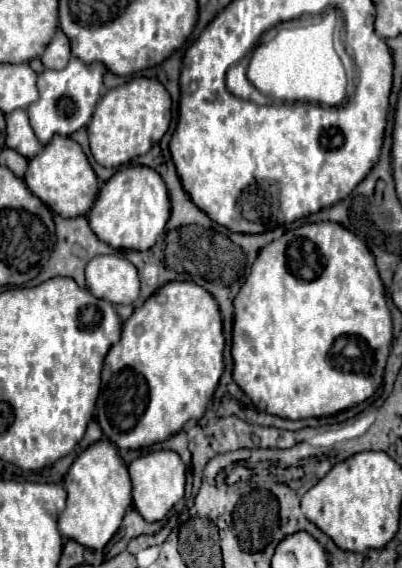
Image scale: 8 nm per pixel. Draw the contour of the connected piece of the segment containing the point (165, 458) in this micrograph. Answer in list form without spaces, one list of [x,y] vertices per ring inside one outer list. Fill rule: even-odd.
[[[157,450],[135,458],[129,464],[129,474],[133,480],[133,506],[149,522],[161,520],[181,498],[185,490],[185,464],[173,450]]]

